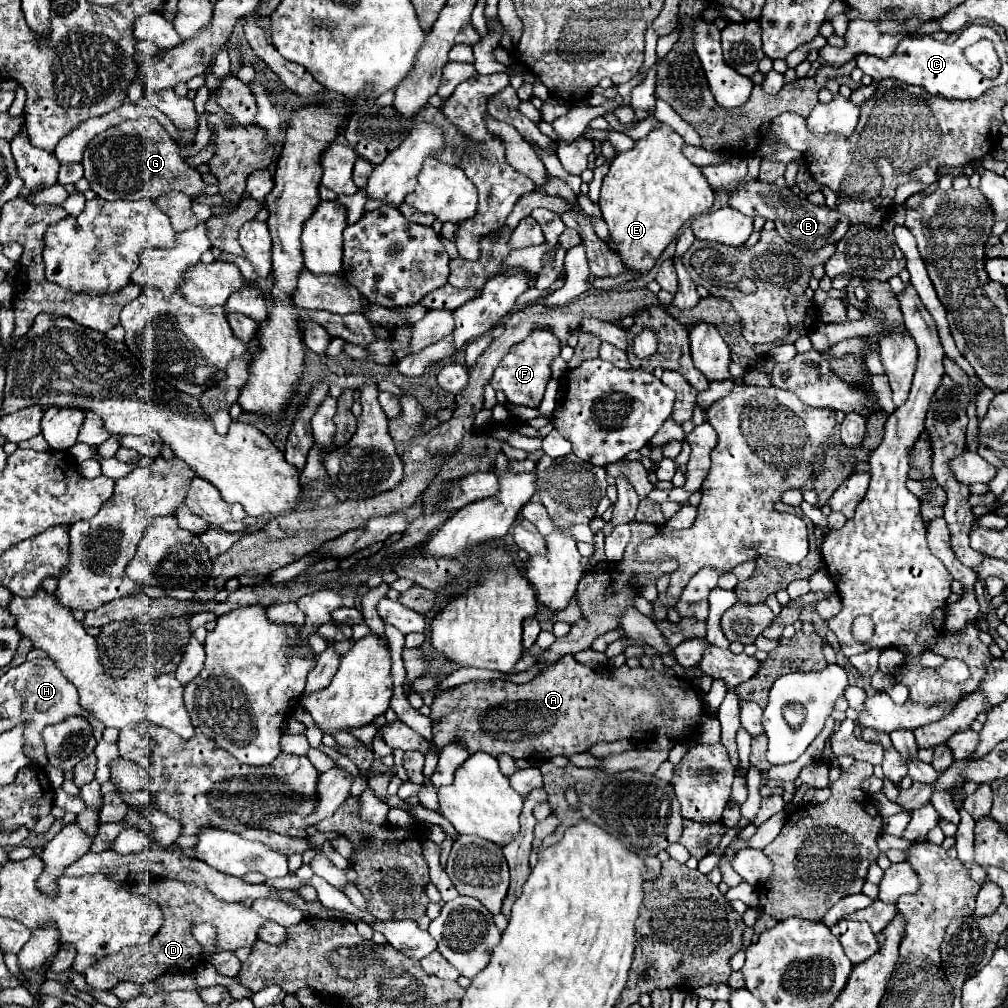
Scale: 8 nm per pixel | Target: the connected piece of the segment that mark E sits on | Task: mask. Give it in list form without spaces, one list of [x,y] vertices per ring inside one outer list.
[[[670,126],[652,130],[646,138],[624,154],[618,154],[602,182],[600,212],[608,224],[608,248],[616,252],[626,270],[636,276],[648,274],[658,256],[678,236],[678,230],[692,218],[708,212],[714,192],[700,168],[682,154],[682,136]]]

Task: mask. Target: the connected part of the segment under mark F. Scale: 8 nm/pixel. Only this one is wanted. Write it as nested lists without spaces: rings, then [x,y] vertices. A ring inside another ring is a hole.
[[[534,328],[534,332],[526,340],[510,348],[502,364],[494,370],[494,376],[490,378],[490,386],[494,390],[504,392],[510,404],[538,408],[542,402],[546,384],[552,378],[550,364],[558,354],[560,354],[560,340],[554,336],[554,332],[550,332],[550,328]]]

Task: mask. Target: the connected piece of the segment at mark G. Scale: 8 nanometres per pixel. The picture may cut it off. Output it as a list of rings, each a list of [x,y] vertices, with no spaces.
[[[150,116],[112,126],[90,140],[84,150],[84,176],[96,196],[104,200],[156,200],[168,192],[184,192],[190,198],[204,196],[204,180],[180,156],[180,146]]]

